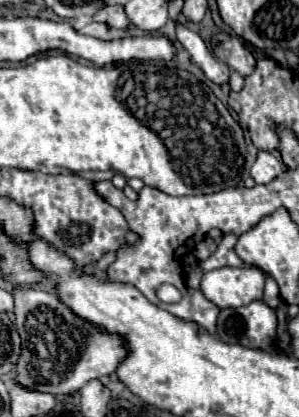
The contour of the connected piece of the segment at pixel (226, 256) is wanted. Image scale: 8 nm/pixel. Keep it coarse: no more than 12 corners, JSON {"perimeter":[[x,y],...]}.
{"perimeter":[[225,234],[217,252],[199,264],[203,272],[247,264],[233,252],[237,236]]}

